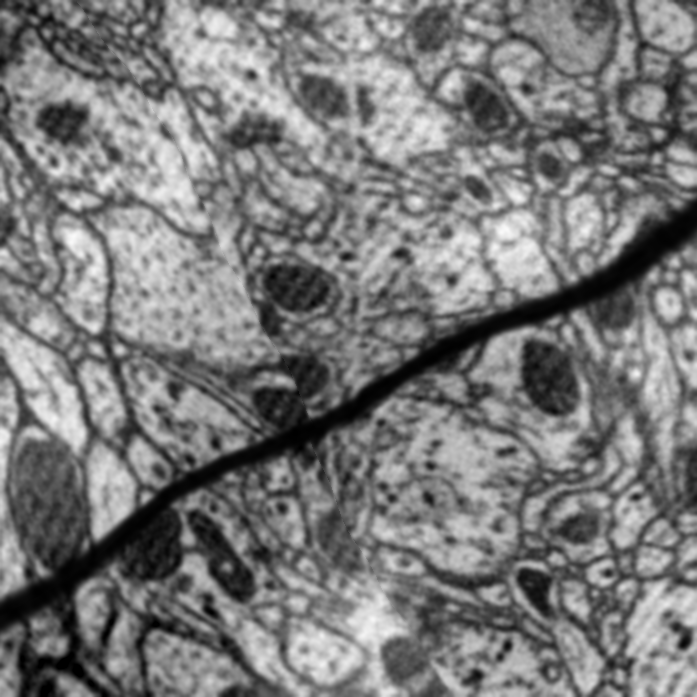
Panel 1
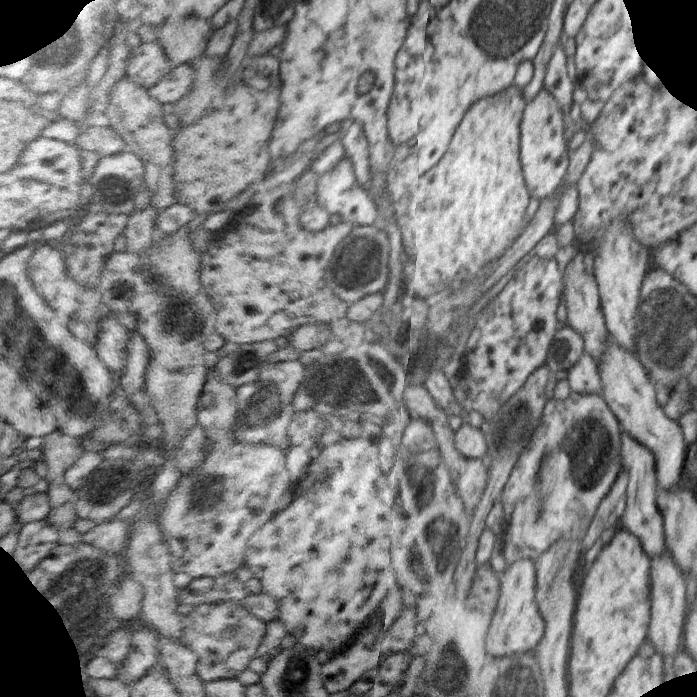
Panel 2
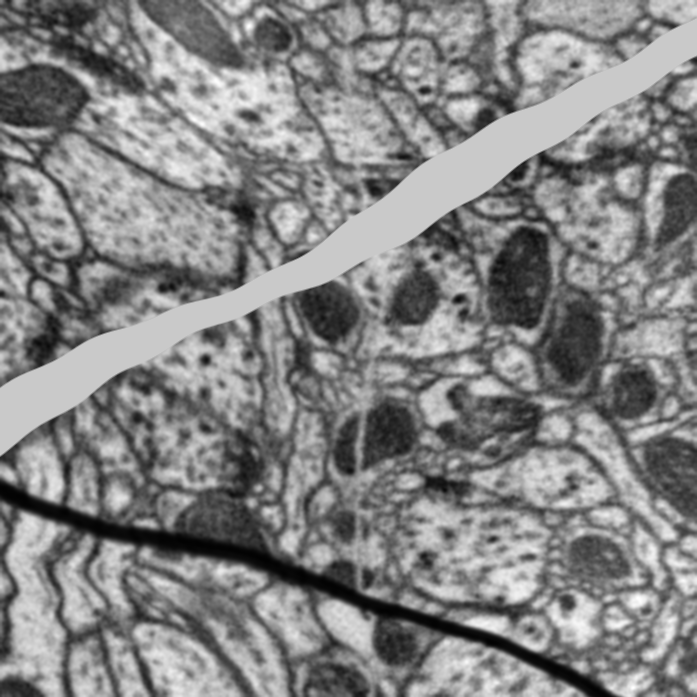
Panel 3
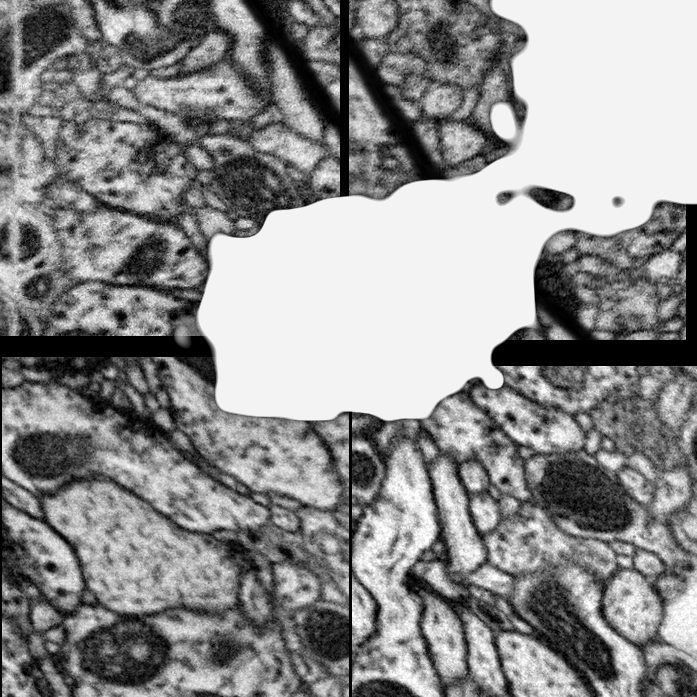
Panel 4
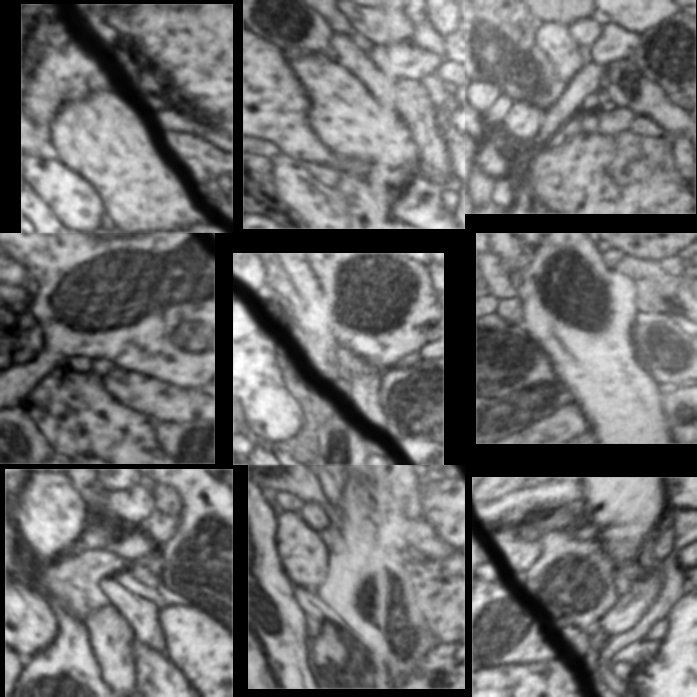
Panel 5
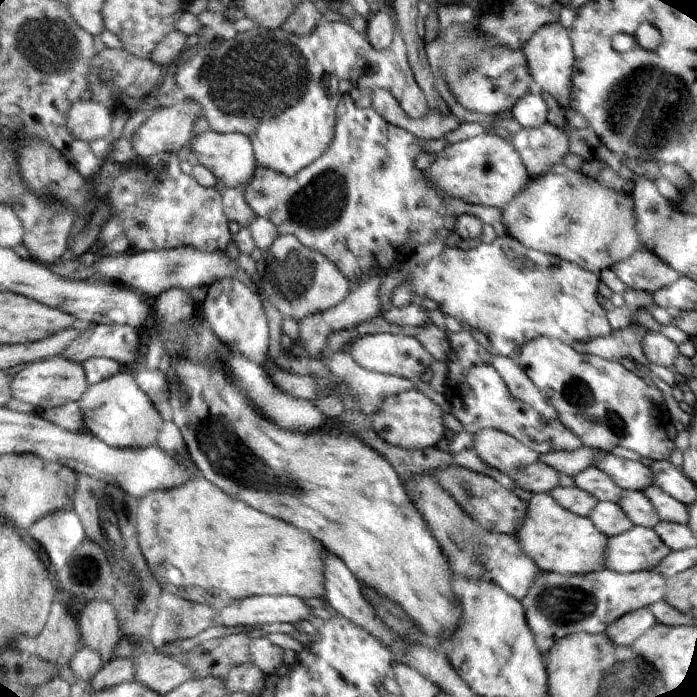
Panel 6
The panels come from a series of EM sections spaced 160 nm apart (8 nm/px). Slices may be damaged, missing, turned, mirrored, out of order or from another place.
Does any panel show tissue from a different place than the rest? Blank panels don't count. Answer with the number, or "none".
6

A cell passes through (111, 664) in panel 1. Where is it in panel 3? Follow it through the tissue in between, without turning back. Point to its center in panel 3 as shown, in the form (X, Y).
(115, 558)

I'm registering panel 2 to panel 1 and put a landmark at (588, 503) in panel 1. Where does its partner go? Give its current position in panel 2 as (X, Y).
(199, 614)

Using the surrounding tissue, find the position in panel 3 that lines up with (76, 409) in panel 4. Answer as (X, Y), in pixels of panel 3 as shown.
(46, 54)

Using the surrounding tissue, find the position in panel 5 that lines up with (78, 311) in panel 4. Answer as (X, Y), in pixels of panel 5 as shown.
(439, 672)

